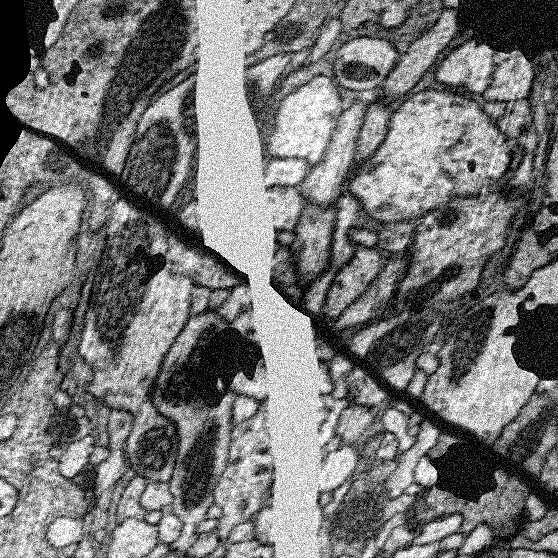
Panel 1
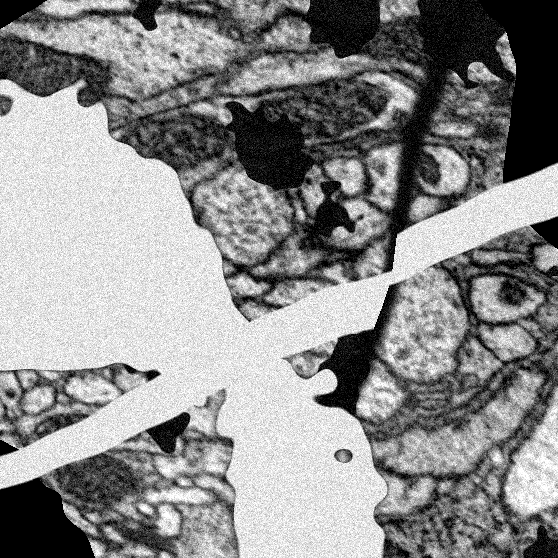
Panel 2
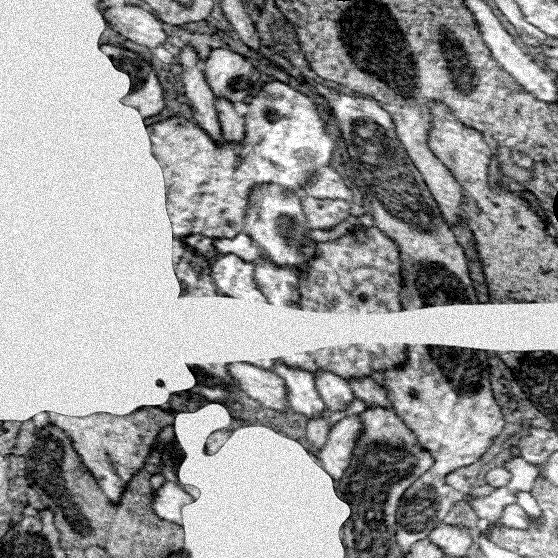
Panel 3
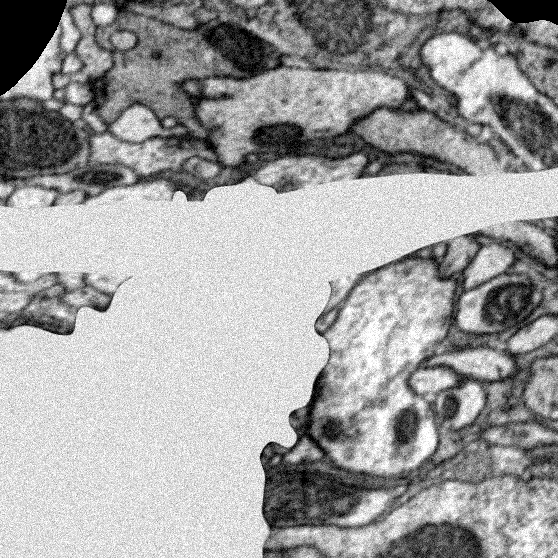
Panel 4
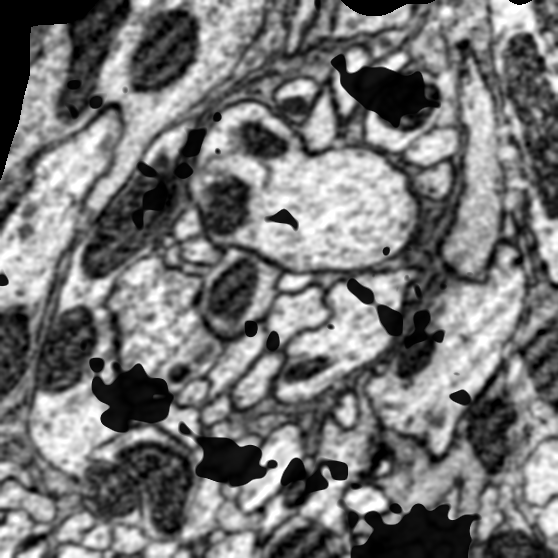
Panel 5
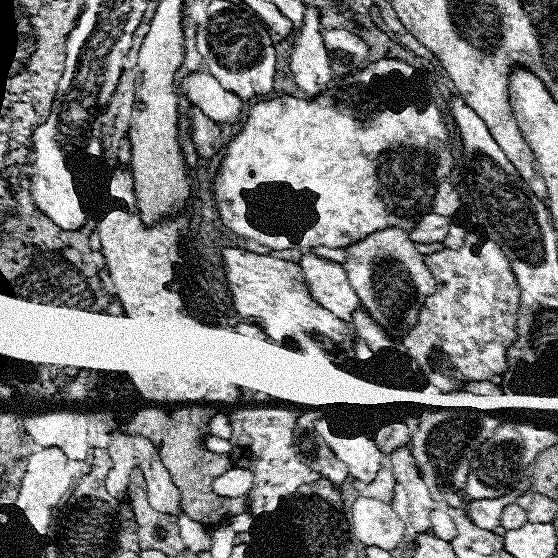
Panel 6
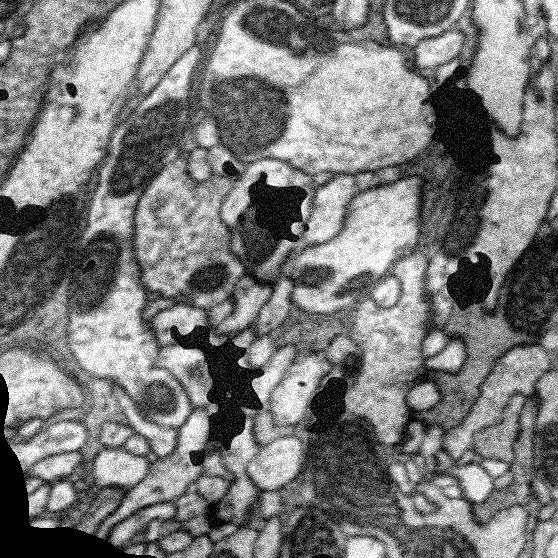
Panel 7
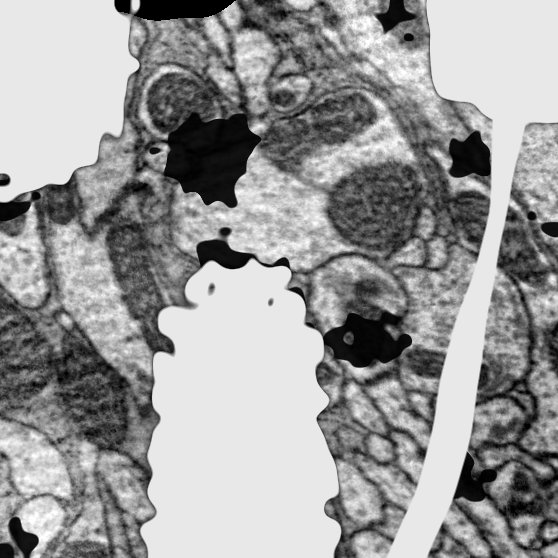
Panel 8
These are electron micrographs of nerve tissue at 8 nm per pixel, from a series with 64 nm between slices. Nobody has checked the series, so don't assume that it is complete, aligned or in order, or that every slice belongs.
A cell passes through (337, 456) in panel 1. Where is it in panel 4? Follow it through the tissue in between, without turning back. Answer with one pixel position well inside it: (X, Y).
(25, 201)

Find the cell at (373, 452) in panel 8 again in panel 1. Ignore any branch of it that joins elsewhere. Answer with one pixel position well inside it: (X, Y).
(249, 328)

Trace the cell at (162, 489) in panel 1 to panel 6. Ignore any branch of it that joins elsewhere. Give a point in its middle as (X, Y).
(511, 517)

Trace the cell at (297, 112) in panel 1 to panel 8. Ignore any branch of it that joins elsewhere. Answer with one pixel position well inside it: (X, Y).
(342, 181)

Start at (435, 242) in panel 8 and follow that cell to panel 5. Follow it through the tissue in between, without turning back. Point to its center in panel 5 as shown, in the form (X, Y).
(173, 258)

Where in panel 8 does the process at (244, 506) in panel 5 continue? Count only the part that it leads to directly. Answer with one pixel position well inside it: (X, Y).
(361, 501)

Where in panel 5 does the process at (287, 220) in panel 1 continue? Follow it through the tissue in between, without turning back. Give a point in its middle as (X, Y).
(199, 250)

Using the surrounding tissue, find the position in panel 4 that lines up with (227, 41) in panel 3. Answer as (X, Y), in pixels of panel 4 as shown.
(488, 407)

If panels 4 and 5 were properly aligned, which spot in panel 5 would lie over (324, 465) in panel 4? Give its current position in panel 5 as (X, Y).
(192, 200)

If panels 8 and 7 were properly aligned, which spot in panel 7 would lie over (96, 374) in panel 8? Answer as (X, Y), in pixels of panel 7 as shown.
(533, 253)

